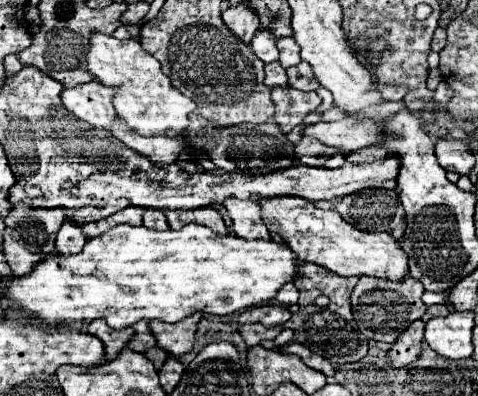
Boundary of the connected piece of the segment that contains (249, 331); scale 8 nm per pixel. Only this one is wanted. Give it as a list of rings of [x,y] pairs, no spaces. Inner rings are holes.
[[[254,322],[254,324],[242,324],[240,326],[240,334],[242,334],[242,338],[244,338],[244,342],[248,346],[256,346],[262,340],[274,340],[280,332],[282,332],[282,326],[266,328],[266,326],[260,326],[258,322]]]

